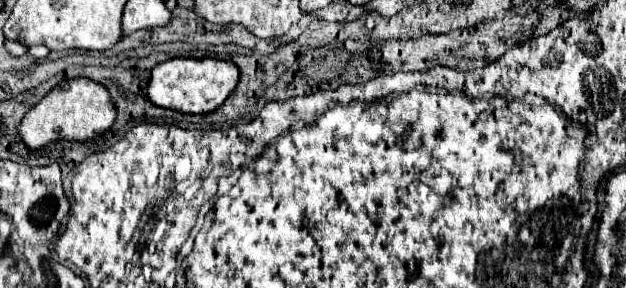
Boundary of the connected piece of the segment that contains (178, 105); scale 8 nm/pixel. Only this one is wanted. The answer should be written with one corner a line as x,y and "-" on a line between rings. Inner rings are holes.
169,59
157,65
151,73
147,97
165,109
181,113
211,113
219,109
225,99
233,93
239,81
239,69
231,61
219,59

